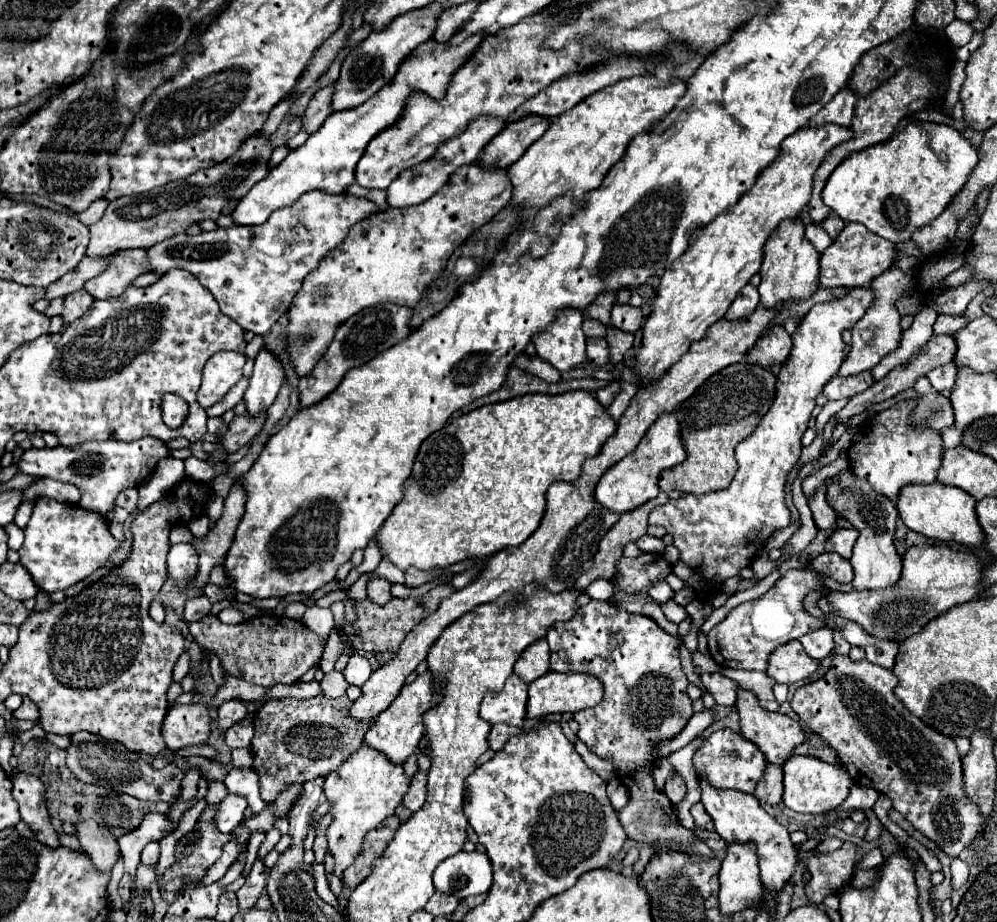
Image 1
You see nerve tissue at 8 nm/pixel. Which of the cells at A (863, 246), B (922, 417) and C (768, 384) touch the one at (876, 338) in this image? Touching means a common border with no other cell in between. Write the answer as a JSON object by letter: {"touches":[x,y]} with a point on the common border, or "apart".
{"A":{"touches":[879,275]},"B":"apart","C":"apart"}

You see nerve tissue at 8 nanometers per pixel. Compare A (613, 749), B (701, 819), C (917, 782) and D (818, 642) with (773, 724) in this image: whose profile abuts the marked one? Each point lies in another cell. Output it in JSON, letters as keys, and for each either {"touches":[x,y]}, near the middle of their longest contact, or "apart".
{"A":"apart","B":"apart","C":{"touches":[798,720]},"D":"apart"}

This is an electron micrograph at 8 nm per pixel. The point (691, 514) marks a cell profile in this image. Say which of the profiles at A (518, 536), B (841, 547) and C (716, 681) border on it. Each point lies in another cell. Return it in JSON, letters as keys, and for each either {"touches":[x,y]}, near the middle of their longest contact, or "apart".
{"A":"apart","B":"apart","C":"apart"}

